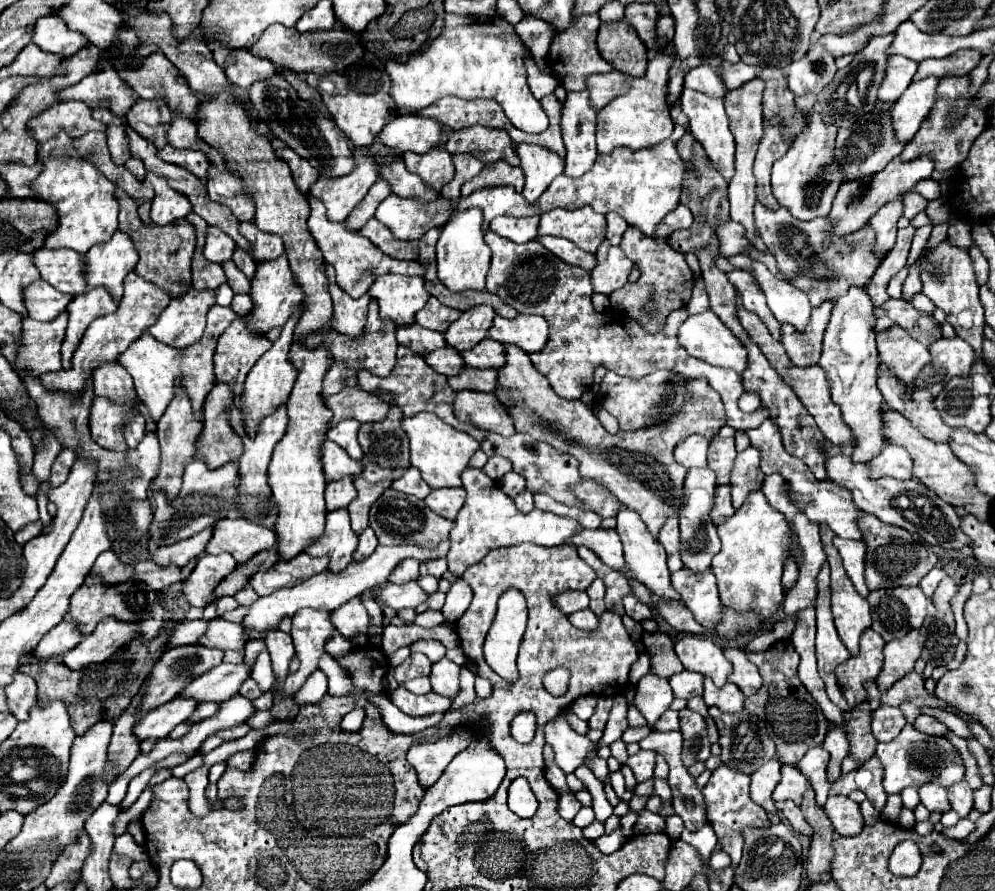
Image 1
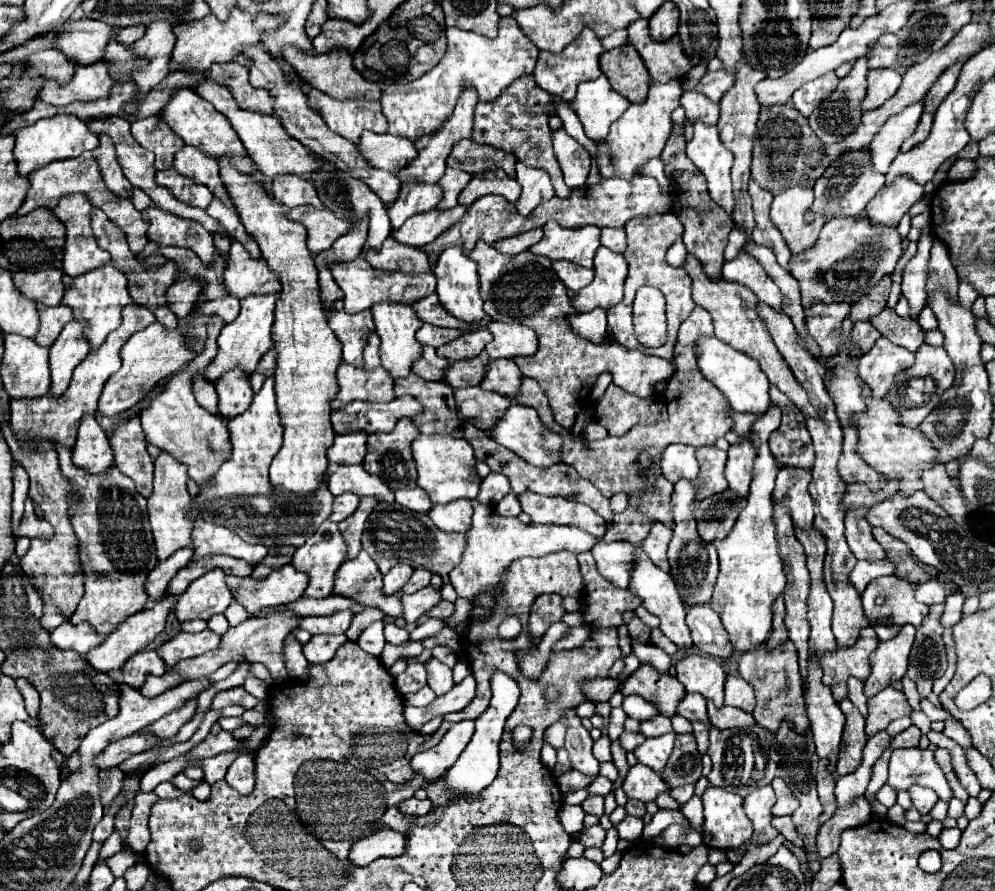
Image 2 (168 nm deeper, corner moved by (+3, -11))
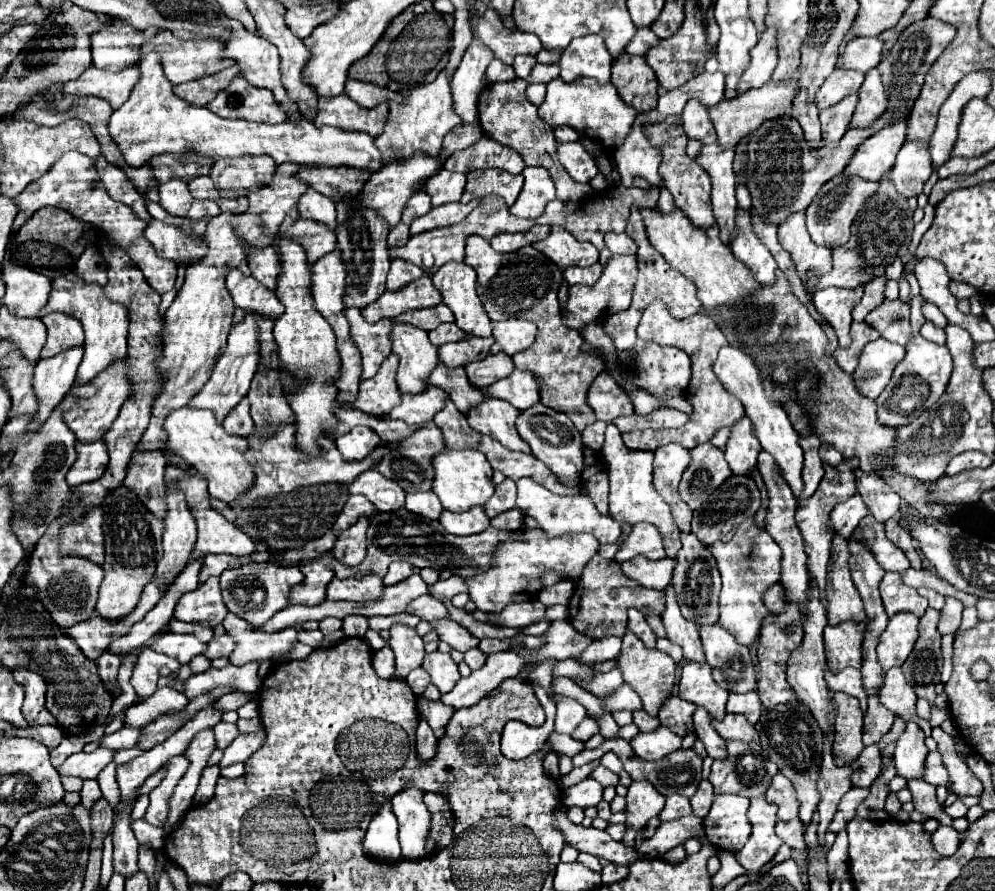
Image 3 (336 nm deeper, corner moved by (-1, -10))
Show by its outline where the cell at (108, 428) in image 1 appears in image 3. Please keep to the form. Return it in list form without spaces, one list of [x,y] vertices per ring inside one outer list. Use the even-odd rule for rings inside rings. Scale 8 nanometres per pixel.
[[[101,440],[91,442],[91,444],[77,442],[75,448],[77,448],[77,460],[73,462],[73,466],[67,472],[67,484],[79,486],[79,484],[97,480],[105,472],[107,462],[109,462],[105,444]]]

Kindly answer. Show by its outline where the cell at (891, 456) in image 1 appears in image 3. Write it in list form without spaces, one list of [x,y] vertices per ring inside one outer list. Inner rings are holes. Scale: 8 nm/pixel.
[[[859,494],[851,496],[849,500],[837,504],[831,512],[831,520],[829,520],[829,528],[833,528],[833,534],[841,534],[847,540],[851,538],[853,530],[857,528],[859,520],[863,516],[867,516],[867,506],[863,502],[863,498]]]

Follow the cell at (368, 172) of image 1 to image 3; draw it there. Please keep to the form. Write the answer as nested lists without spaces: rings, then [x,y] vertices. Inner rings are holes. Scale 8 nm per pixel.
[[[285,218],[279,226],[279,238],[297,240],[307,252],[309,266],[315,264],[327,252],[333,252],[337,246],[335,232],[331,232],[327,226],[319,222],[305,220],[305,218],[299,218],[297,222],[293,218]]]

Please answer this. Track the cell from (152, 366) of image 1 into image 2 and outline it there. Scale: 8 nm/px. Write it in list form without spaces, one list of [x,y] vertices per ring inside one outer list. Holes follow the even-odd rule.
[[[209,315],[207,339],[205,339],[203,351],[195,359],[191,359],[181,371],[167,377],[165,383],[159,385],[159,393],[155,393],[149,399],[147,407],[143,407],[139,413],[147,443],[157,445],[159,449],[163,449],[163,451],[171,453],[173,457],[177,457],[179,461],[183,461],[189,467],[189,477],[195,483],[211,479],[217,473],[217,469],[229,459],[229,451],[231,451],[227,423],[219,415],[213,415],[207,409],[203,409],[195,401],[195,395],[193,395],[193,377],[199,371],[205,371],[205,367],[215,359],[217,337],[219,337],[223,325],[225,325],[225,321],[221,323],[221,317]]]

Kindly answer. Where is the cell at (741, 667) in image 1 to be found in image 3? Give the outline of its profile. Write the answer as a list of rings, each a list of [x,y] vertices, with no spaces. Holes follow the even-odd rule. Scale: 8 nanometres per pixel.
[[[757,692],[731,694],[727,700],[727,712],[743,714],[749,720],[749,724],[757,724],[761,718],[761,700]]]

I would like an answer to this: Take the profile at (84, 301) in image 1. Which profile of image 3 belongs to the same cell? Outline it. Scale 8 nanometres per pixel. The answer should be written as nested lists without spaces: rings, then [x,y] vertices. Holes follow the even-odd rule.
[[[69,348],[53,358],[39,360],[33,372],[33,390],[39,400],[37,424],[43,424],[55,406],[65,398],[75,382],[77,366],[83,358],[83,348]]]

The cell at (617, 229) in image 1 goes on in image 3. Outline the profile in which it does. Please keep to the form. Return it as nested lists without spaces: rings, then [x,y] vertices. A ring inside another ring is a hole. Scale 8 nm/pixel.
[[[615,232],[605,234],[605,244],[611,250],[611,254],[635,254],[637,252],[637,244],[625,232],[623,234],[615,234]]]

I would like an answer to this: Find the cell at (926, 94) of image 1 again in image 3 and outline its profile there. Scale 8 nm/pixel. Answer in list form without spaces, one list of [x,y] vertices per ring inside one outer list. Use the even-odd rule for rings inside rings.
[[[907,122],[885,126],[881,132],[869,136],[861,148],[853,154],[853,160],[845,166],[843,176],[857,176],[863,180],[879,180],[887,170],[893,168],[893,160],[905,142]]]

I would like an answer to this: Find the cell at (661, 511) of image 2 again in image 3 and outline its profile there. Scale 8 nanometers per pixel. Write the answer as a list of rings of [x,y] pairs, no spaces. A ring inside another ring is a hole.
[[[615,424],[607,426],[605,432],[605,444],[603,444],[603,458],[607,462],[607,474],[611,482],[611,494],[609,494],[609,516],[617,522],[625,524],[637,524],[637,522],[649,522],[659,528],[665,544],[665,552],[669,558],[675,558],[681,540],[679,540],[679,530],[673,522],[669,504],[657,494],[653,488],[653,452],[643,452],[643,450],[629,450],[625,448],[621,440],[621,432],[617,430]]]

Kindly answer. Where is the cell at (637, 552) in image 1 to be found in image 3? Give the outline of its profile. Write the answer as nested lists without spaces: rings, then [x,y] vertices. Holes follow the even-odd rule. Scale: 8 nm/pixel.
[[[667,586],[665,594],[667,594],[667,608],[663,612],[663,624],[665,624],[665,630],[667,630],[667,638],[673,644],[679,644],[683,648],[683,658],[685,660],[705,662],[705,654],[703,654],[703,648],[701,648],[697,624],[683,618],[681,610],[679,610],[679,604],[675,600],[673,586]]]

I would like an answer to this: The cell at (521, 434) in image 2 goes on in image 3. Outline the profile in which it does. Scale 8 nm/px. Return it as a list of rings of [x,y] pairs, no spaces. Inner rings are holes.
[[[539,402],[533,408],[529,408],[529,410],[519,414],[517,430],[519,430],[521,438],[531,446],[533,456],[539,458],[541,462],[545,462],[545,466],[557,478],[561,478],[561,484],[565,484],[565,486],[569,484],[573,488],[573,484],[581,482],[581,472],[585,468],[585,464],[583,464],[581,432],[575,430],[573,422],[565,414],[561,414],[561,412],[553,410],[553,408],[547,408],[547,406],[543,406]]]

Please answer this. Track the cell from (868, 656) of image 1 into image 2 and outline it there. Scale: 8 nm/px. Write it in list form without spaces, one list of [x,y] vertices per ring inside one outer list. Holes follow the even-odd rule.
[[[867,627],[861,631],[857,643],[849,649],[837,649],[835,653],[829,653],[829,657],[821,657],[821,669],[823,669],[823,683],[831,689],[833,699],[839,703],[847,699],[847,679],[857,677],[865,681],[871,673],[869,657],[877,649],[879,639],[875,637],[873,629]]]

